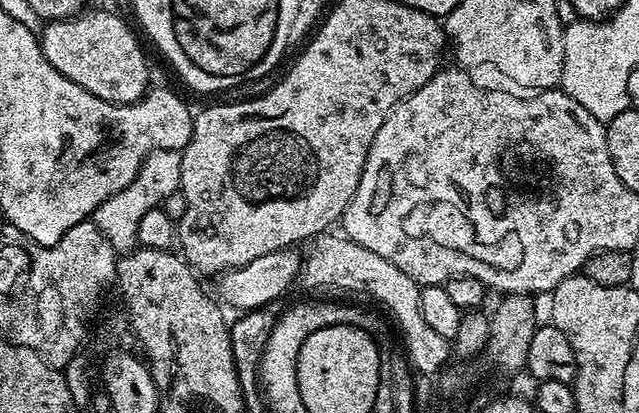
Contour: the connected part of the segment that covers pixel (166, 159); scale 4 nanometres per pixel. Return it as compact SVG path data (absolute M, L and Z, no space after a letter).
M154 150L128 186L113 196L103 198L96 208L93 221L116 252L130 252L137 246L137 224L145 212L162 207L169 195L180 189L182 153L177 150Z

